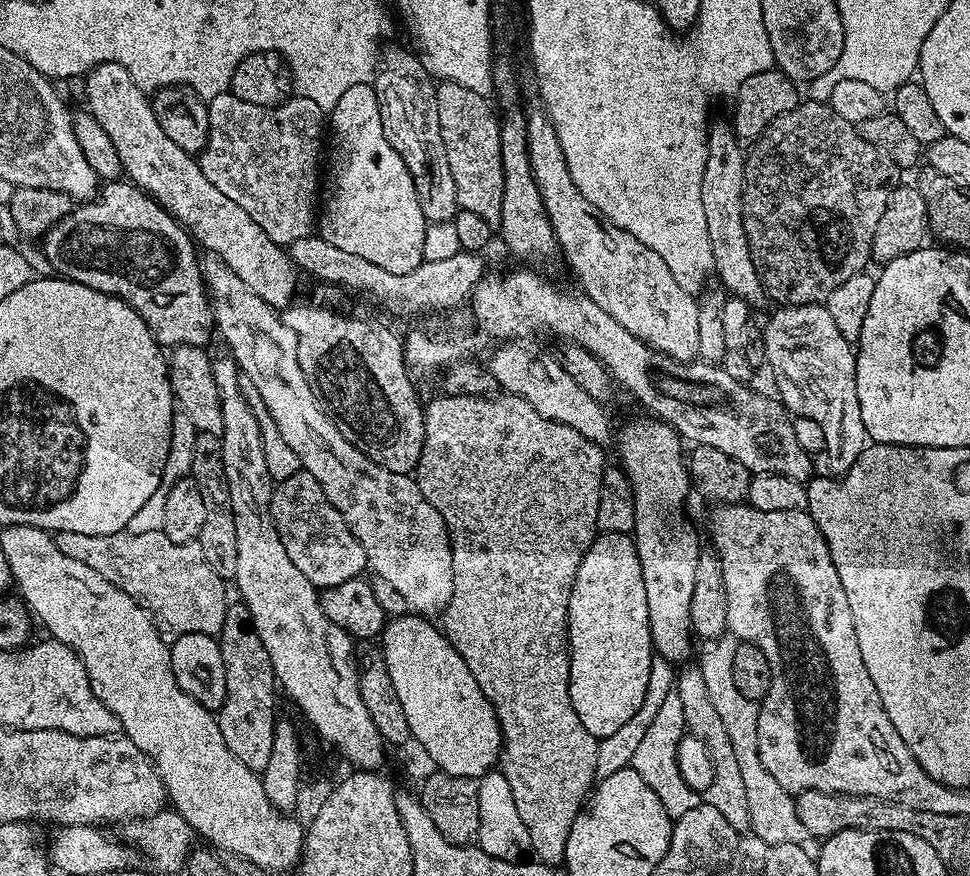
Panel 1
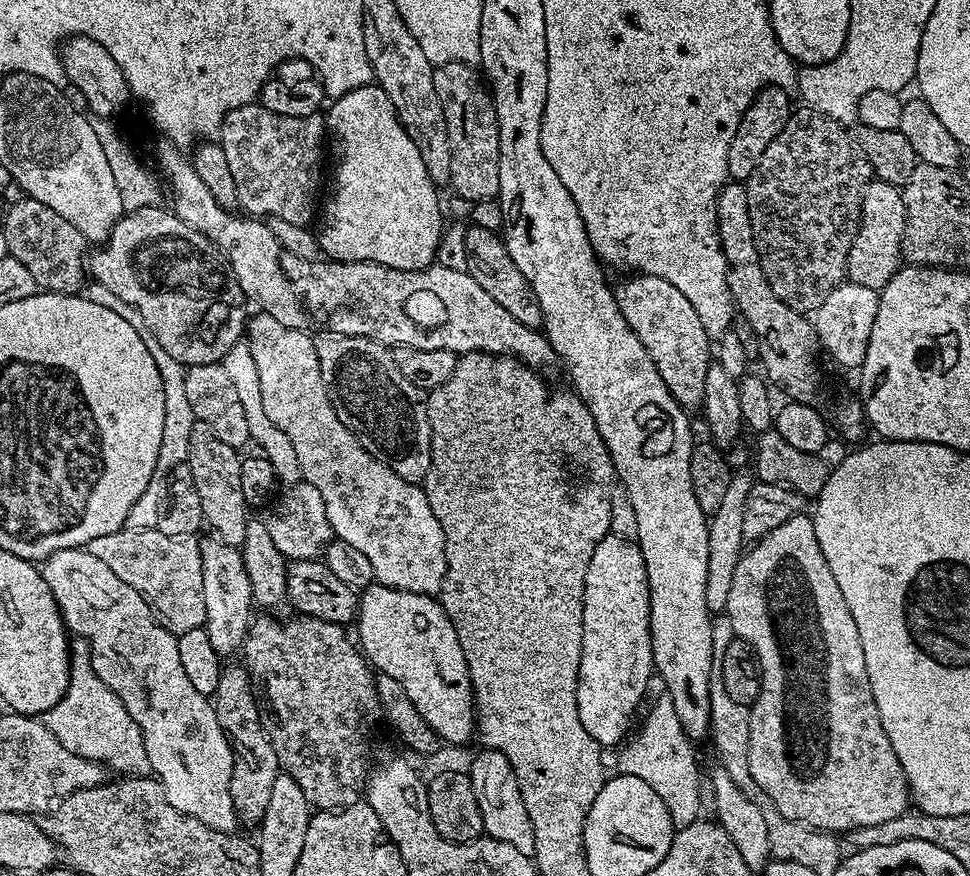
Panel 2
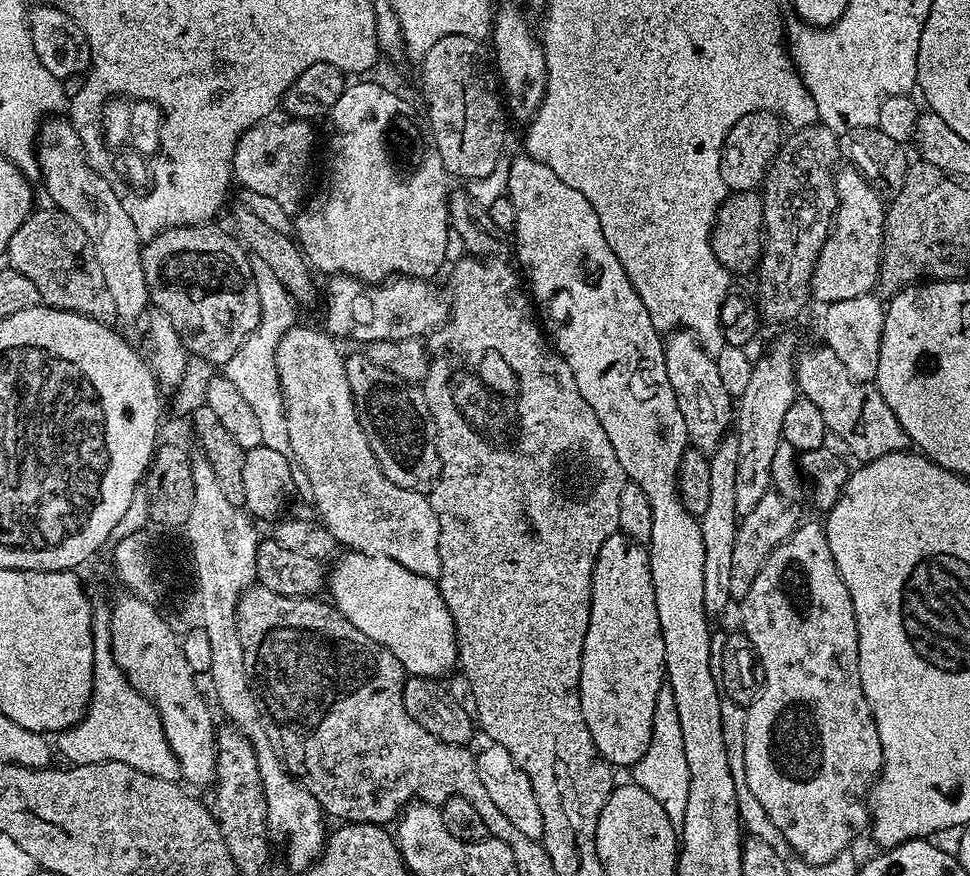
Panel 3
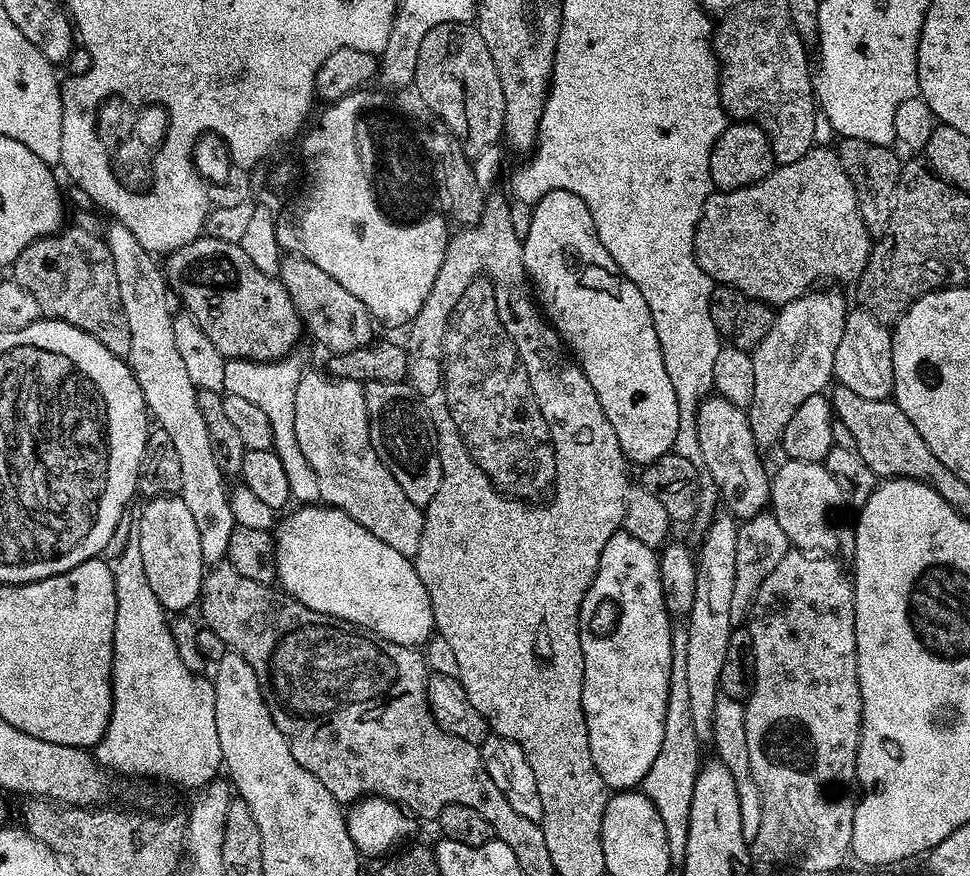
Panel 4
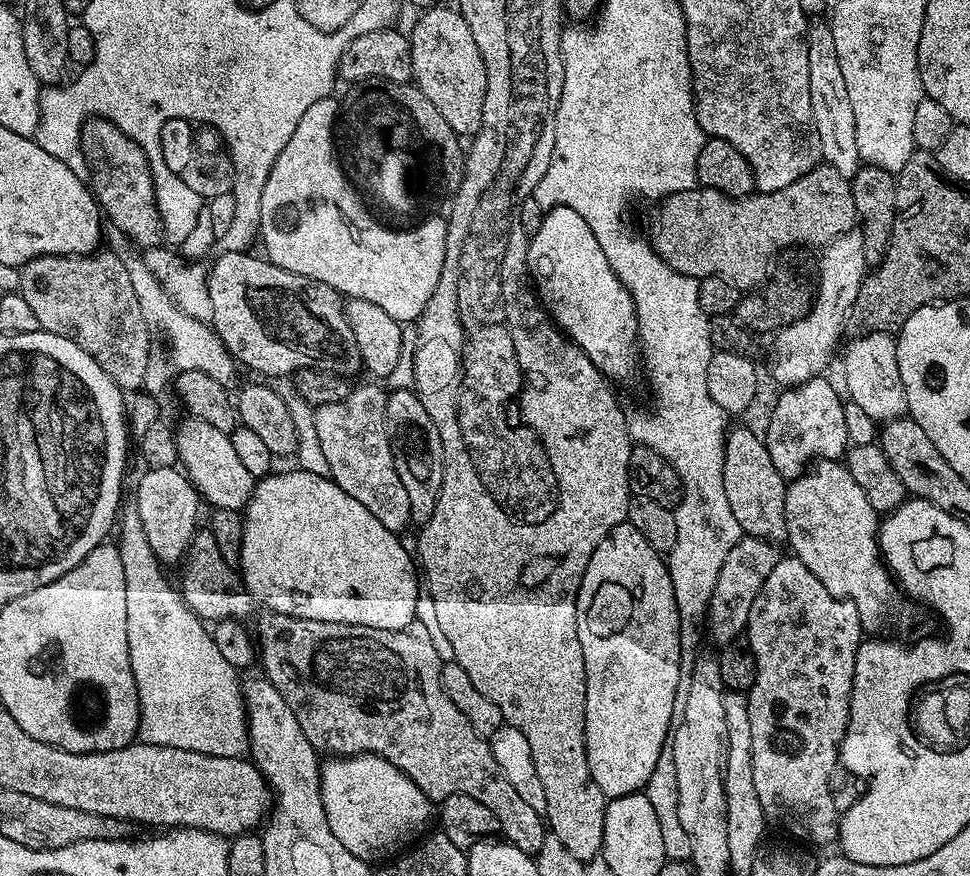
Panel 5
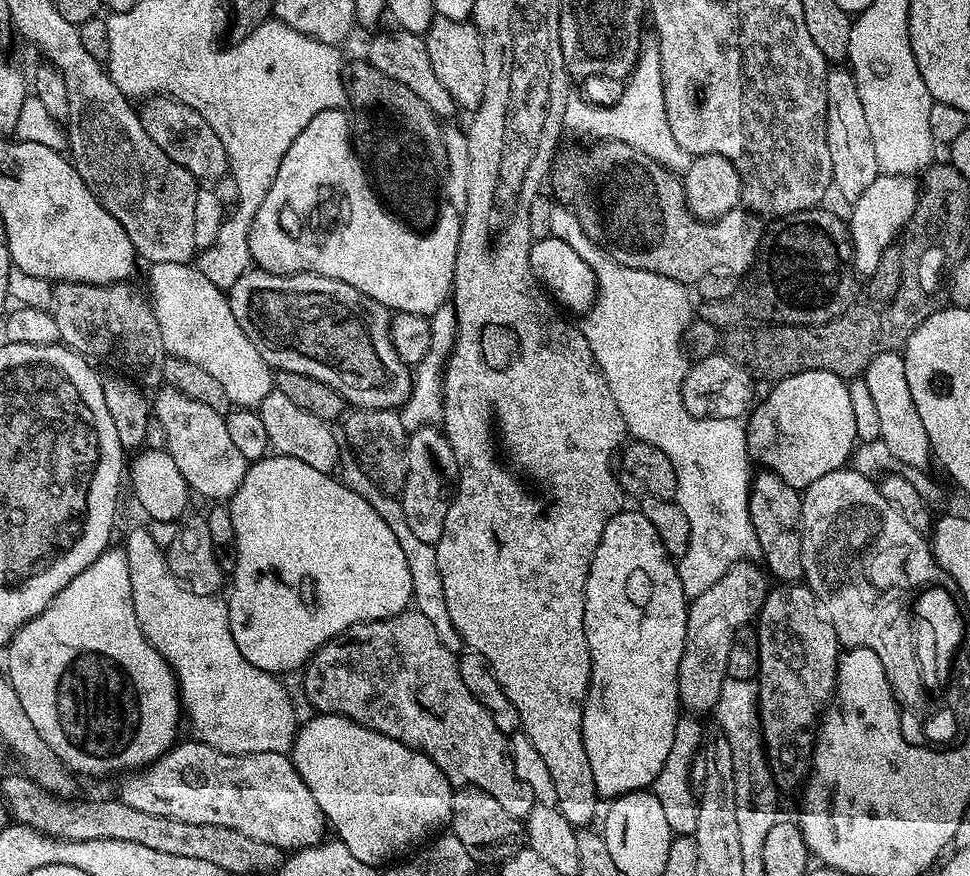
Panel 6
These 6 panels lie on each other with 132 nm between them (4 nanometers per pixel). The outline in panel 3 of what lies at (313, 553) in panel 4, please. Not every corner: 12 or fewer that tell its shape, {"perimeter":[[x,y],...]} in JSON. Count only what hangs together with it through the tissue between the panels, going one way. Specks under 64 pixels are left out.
{"perimeter":[[351,550],[331,603],[408,676],[458,664],[433,577]]}

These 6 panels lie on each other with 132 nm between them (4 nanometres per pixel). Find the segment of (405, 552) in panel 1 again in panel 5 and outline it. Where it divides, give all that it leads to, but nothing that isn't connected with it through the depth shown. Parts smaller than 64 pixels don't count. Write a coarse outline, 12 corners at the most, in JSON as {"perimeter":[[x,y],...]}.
{"perimeter":[[388,392],[315,409],[328,476],[386,530],[412,524]]}

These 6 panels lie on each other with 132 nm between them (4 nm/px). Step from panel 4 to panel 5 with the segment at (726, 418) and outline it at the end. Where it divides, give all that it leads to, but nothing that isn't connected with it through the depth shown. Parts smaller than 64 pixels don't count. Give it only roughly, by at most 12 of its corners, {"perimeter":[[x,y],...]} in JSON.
{"perimeter":[[748,428],[724,437],[722,484],[745,536],[780,542],[786,479]]}

